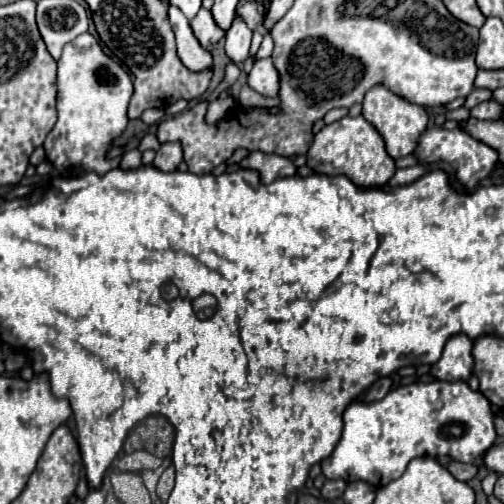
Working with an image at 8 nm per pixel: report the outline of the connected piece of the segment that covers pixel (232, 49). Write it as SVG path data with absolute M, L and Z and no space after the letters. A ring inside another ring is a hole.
M235 15L233 25L229 27L225 37L225 51L231 57L231 61L239 65L247 59L249 47L251 47L251 29L239 15Z

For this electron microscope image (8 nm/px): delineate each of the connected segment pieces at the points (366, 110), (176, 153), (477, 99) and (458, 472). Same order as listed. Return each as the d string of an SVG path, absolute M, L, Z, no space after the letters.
M375 85L373 89L369 89L365 93L365 99L363 99L363 117L383 135L385 145L387 145L387 153L393 159L399 159L399 157L405 157L405 155L413 153L417 137L427 127L427 113L425 113L425 109L421 105L409 103L407 99L395 95L385 85Z
M163 143L155 155L153 165L161 171L175 171L181 161L183 161L181 143Z
M475 89L469 97L467 97L467 101L465 101L465 107L467 109L473 109L475 105L479 105L481 101L489 101L493 97L493 93L489 91L489 89Z
M443 459L443 465L451 471L453 477L457 477L459 481L465 481L465 483L471 481L479 471L479 467L473 463L449 463L447 459Z

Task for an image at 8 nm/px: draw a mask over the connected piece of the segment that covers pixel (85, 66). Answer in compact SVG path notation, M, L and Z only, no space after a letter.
M83 33L69 41L57 61L57 123L43 143L47 161L59 173L71 171L71 167L83 167L83 171L95 173L115 169L115 165L107 161L107 151L129 123L127 105L131 95L131 75L101 49L91 33Z

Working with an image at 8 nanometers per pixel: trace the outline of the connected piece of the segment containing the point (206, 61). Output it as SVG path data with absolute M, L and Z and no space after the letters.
M165 1L167 5L167 13L169 13L169 21L173 25L175 37L177 37L177 53L179 59L191 69L191 71L203 71L209 69L213 65L213 59L209 55L209 51L205 51L197 37L191 31L191 25L187 21L187 17L181 13L181 9L177 9L175 5L171 5L169 1Z

